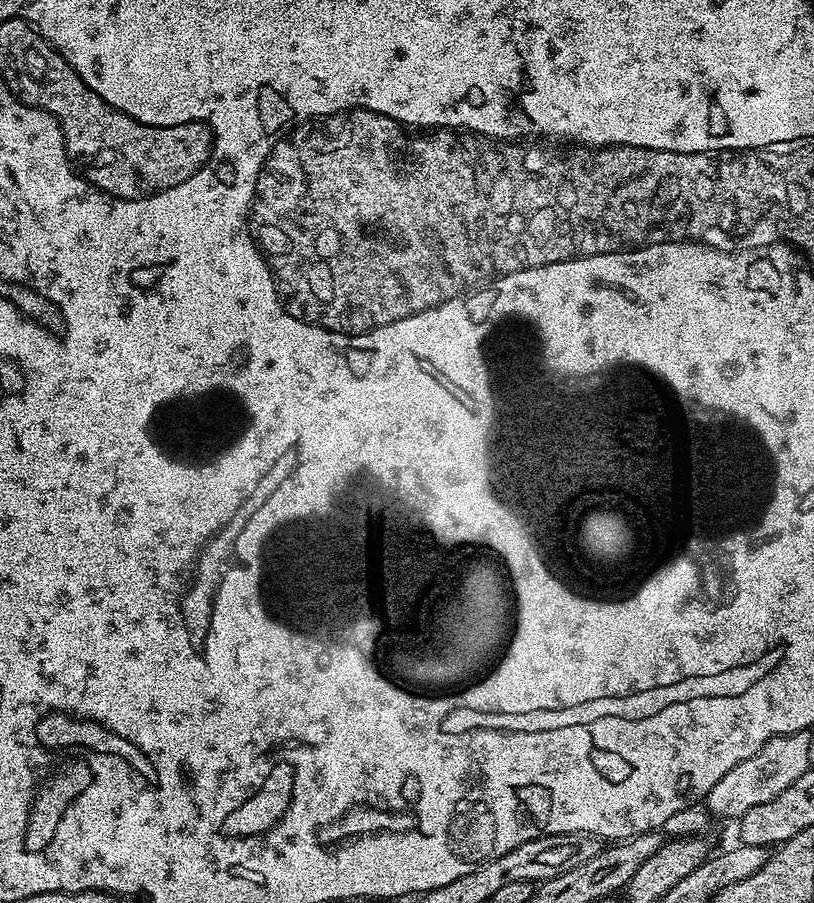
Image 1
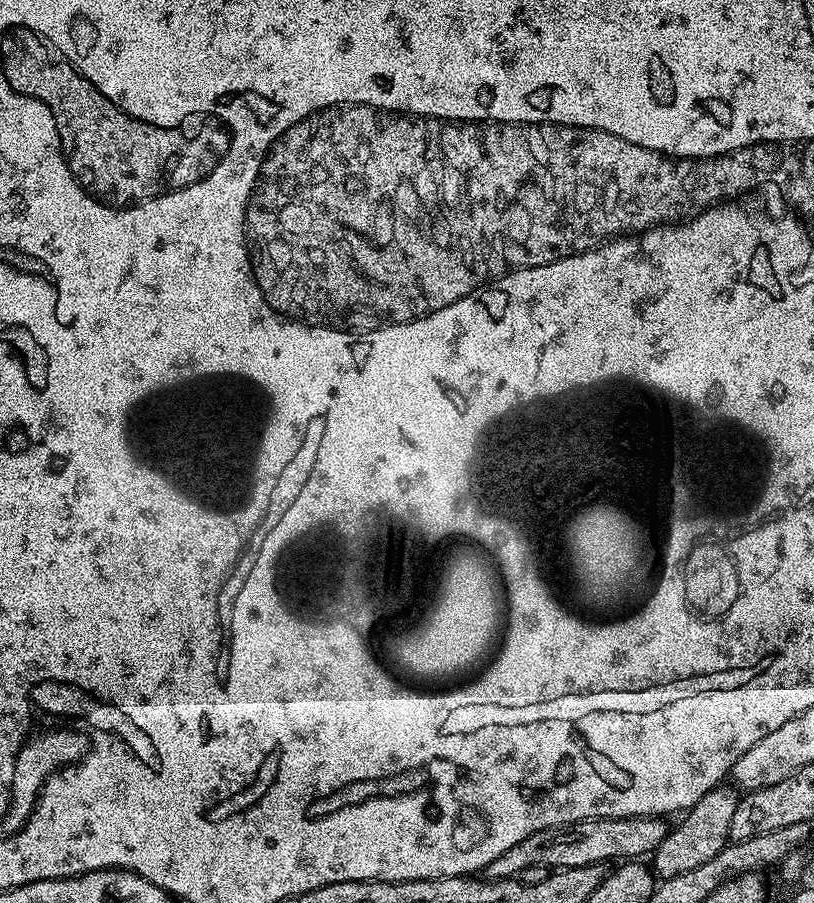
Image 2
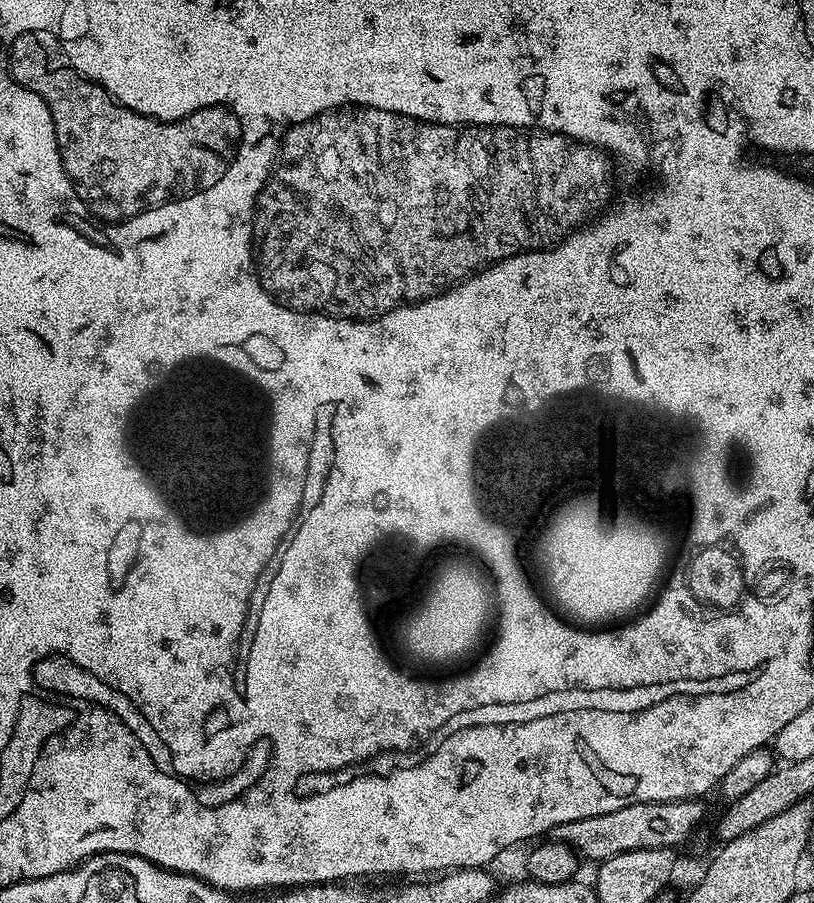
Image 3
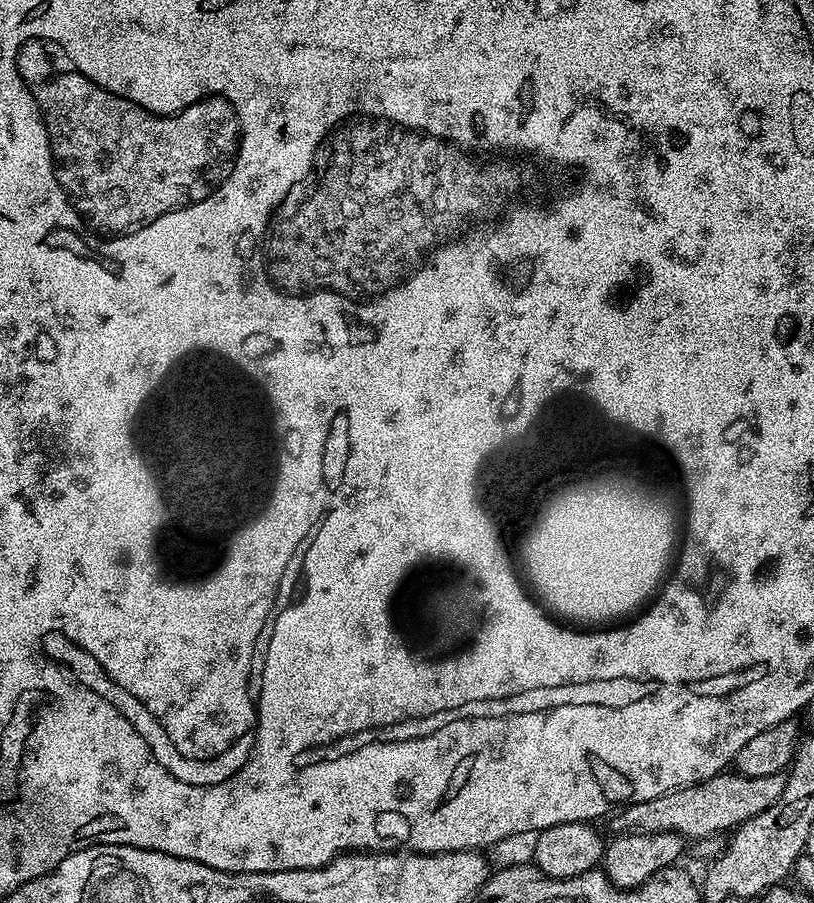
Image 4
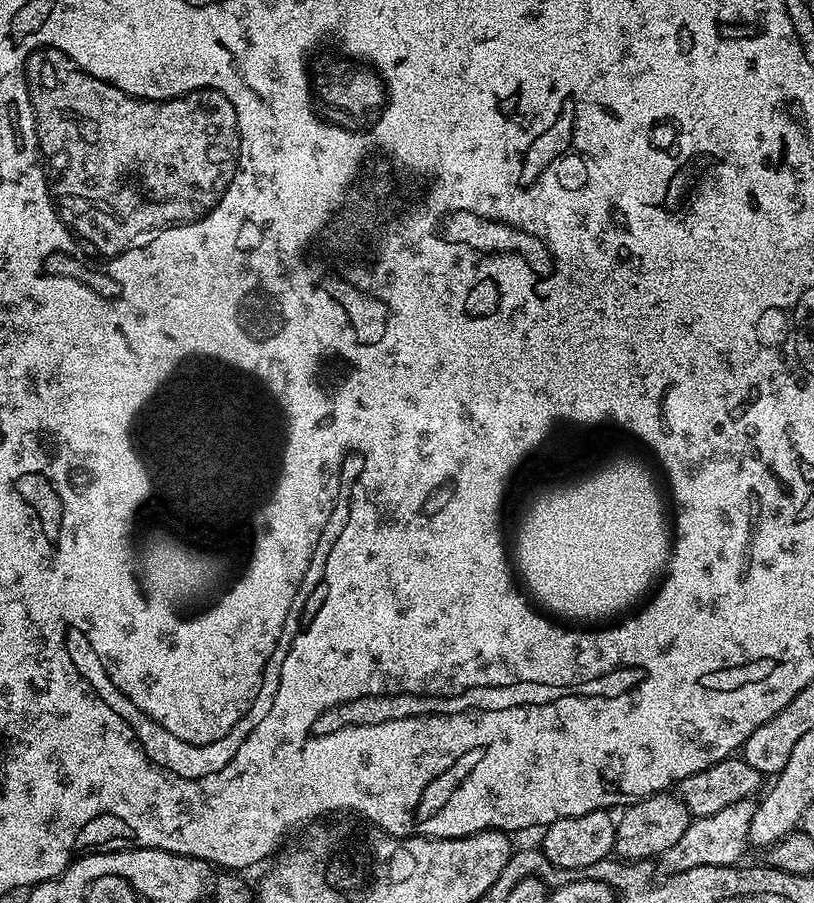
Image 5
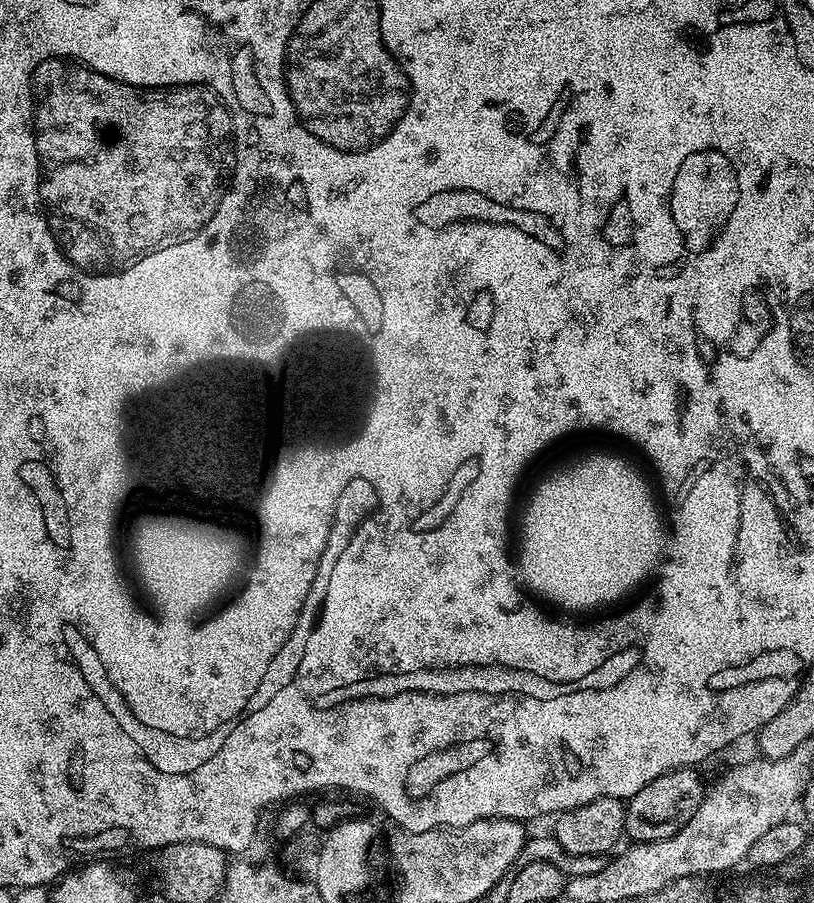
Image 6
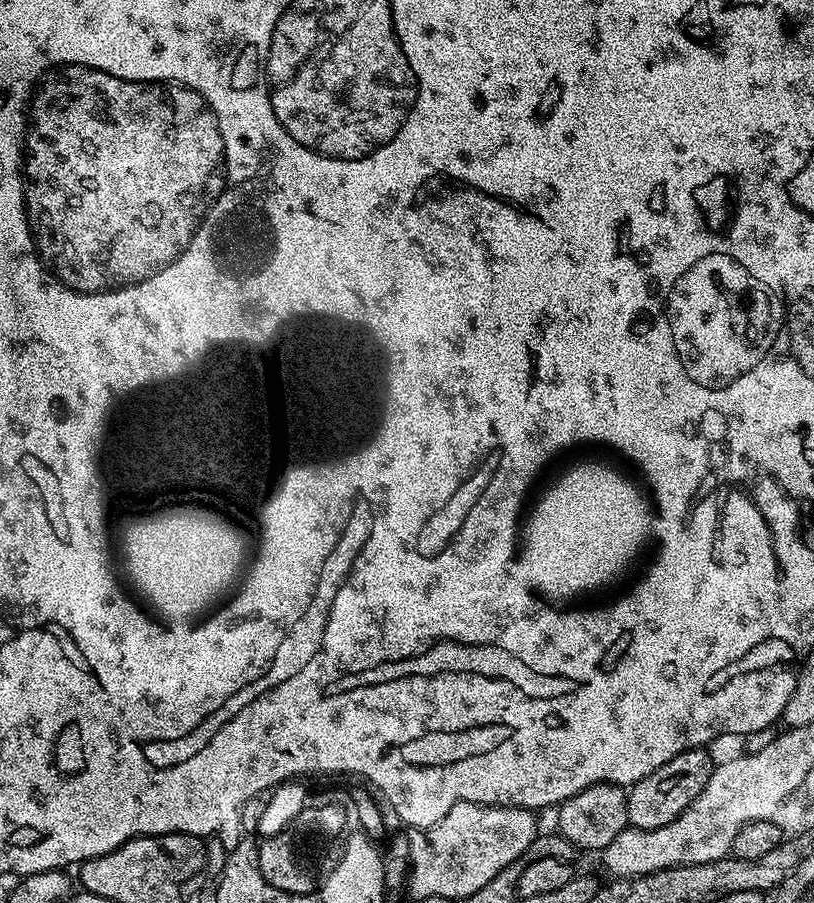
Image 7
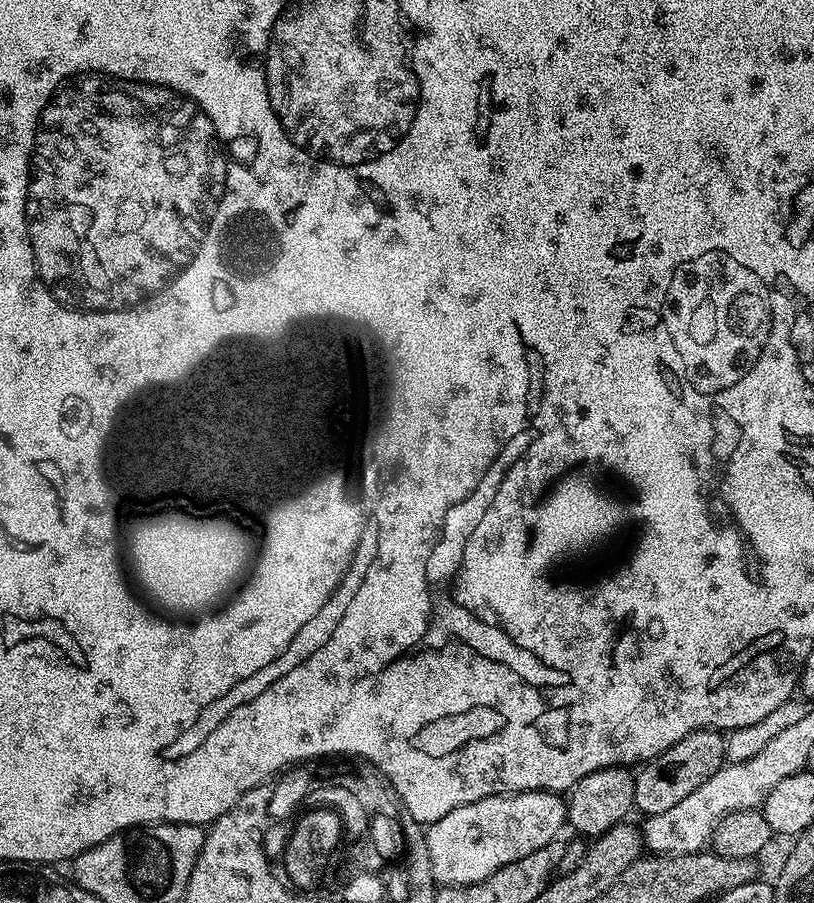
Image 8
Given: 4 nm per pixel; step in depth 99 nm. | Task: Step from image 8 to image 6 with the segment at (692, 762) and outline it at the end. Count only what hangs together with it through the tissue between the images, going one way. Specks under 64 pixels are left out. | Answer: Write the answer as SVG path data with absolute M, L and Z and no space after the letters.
M695 767L679 768L673 772L662 774L662 778L654 778L638 794L626 801L625 826L623 835L632 842L658 842L662 838L670 838L694 818L694 810L702 806L706 784L700 781Z

